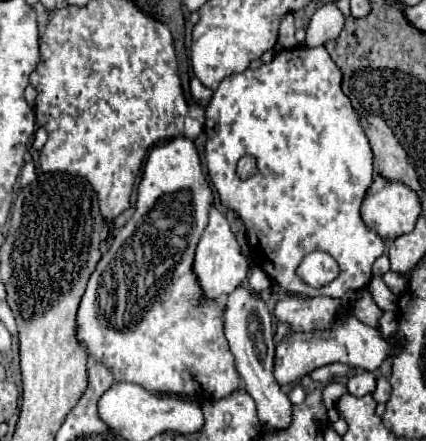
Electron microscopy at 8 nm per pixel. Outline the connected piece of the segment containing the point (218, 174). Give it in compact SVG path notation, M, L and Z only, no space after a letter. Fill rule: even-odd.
M295 46L277 52L269 64L261 64L257 70L247 68L241 74L223 78L205 108L207 174L221 202L243 218L255 264L287 292L311 298L343 298L351 290L365 288L371 282L373 262L385 252L383 238L371 232L359 216L363 196L373 180L373 154L357 112L341 90L341 80L339 66L323 46ZM247 152L257 158L259 172L253 178L241 180L235 174L235 166ZM315 250L329 252L341 268L341 274L321 288L313 288L297 276L297 266L303 256Z

